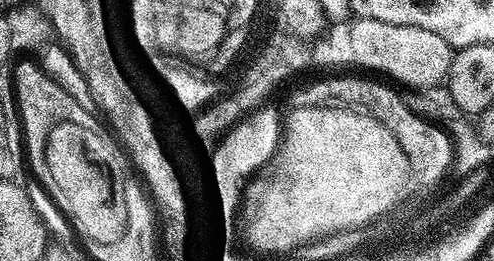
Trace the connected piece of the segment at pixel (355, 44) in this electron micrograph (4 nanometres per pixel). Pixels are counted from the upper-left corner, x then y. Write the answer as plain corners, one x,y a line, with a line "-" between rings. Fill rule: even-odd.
361,17
355,21
350,29
350,51
354,54
354,59
362,67
367,67
367,72
383,71
386,75
391,75
394,79
399,79
410,89
424,88
445,84
450,73
450,63
452,60
452,48
447,39
440,33
434,33
428,29
420,29
416,25
392,25
388,21
376,21
369,17

